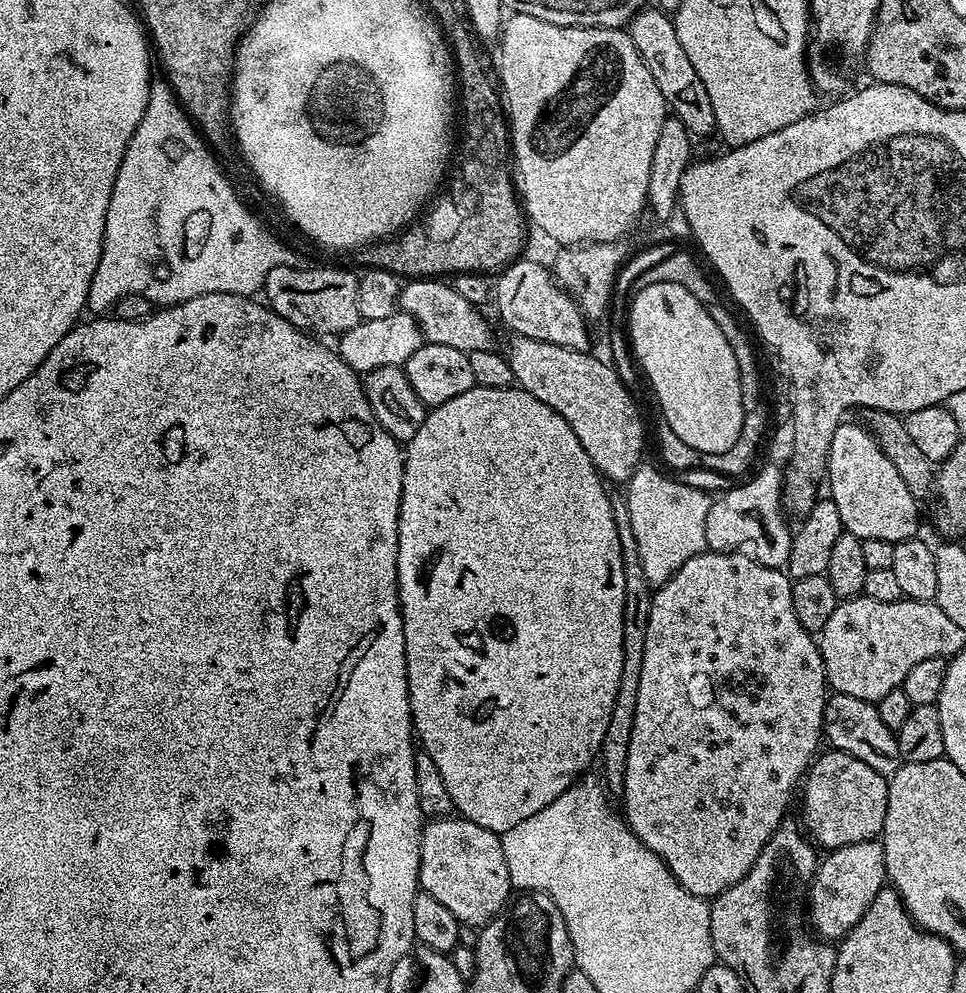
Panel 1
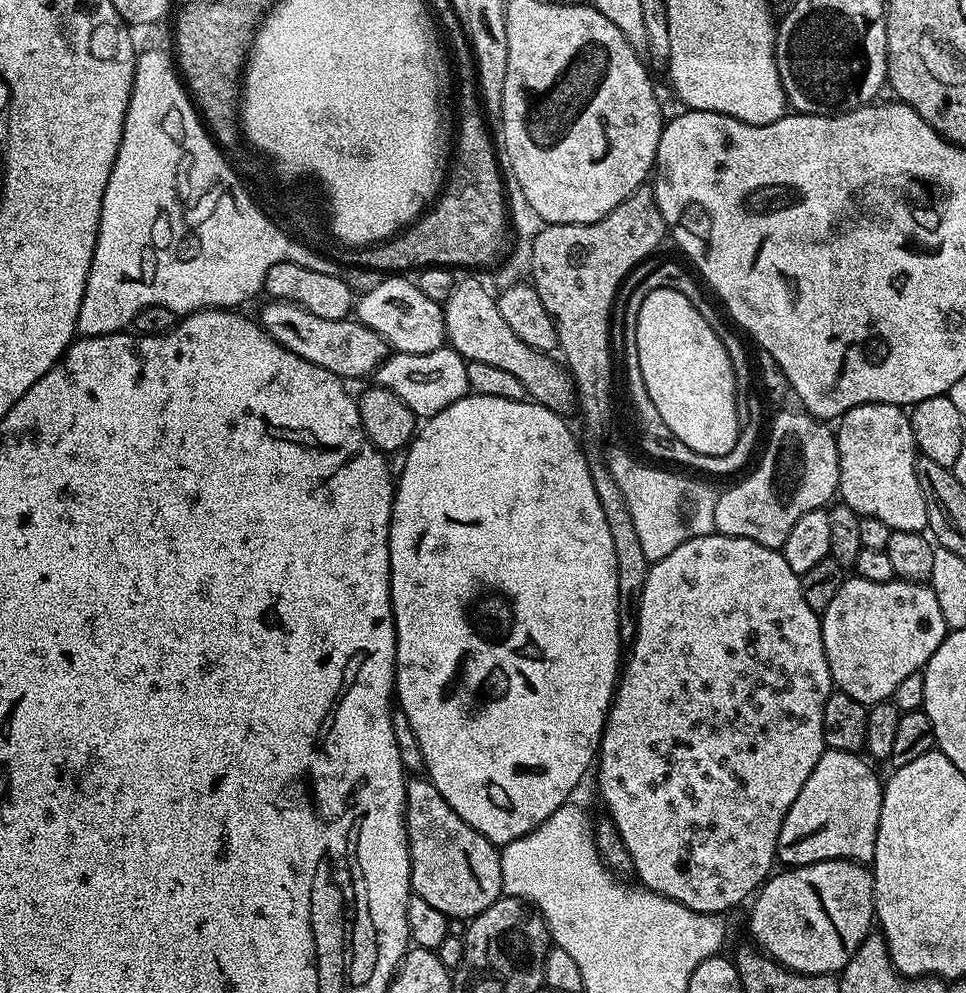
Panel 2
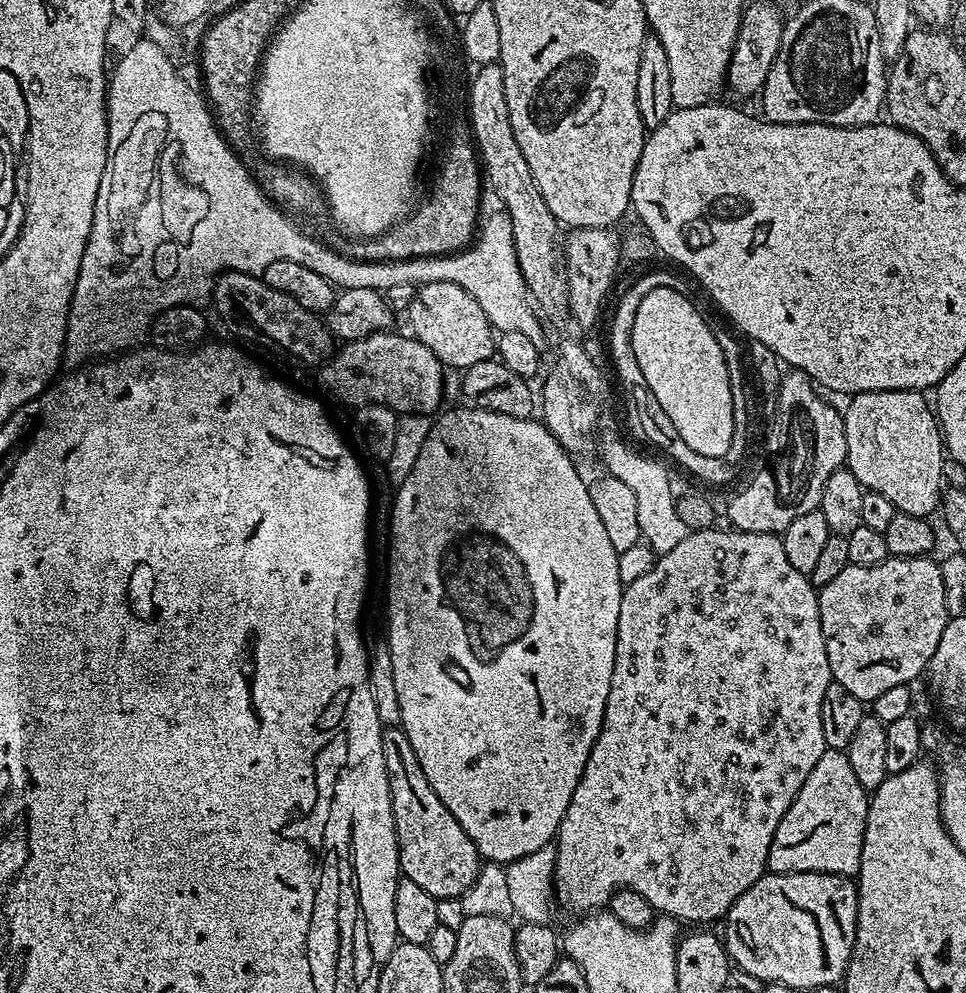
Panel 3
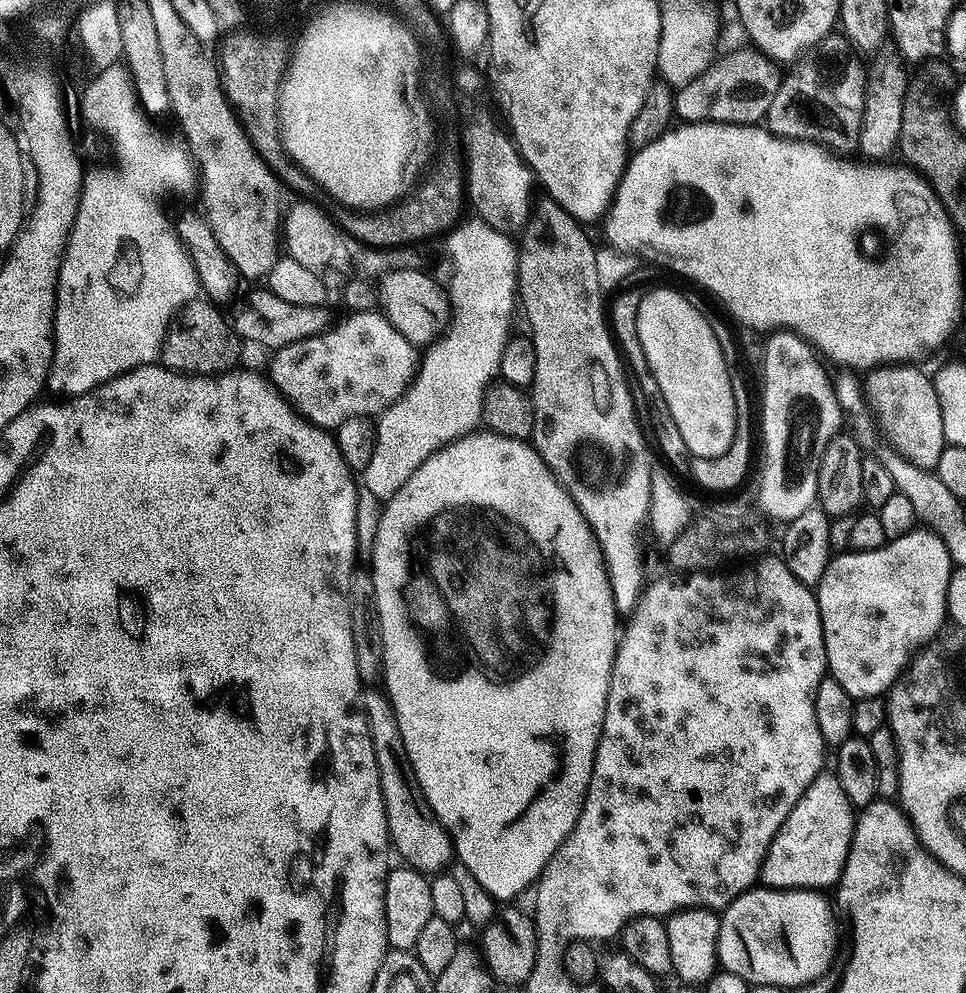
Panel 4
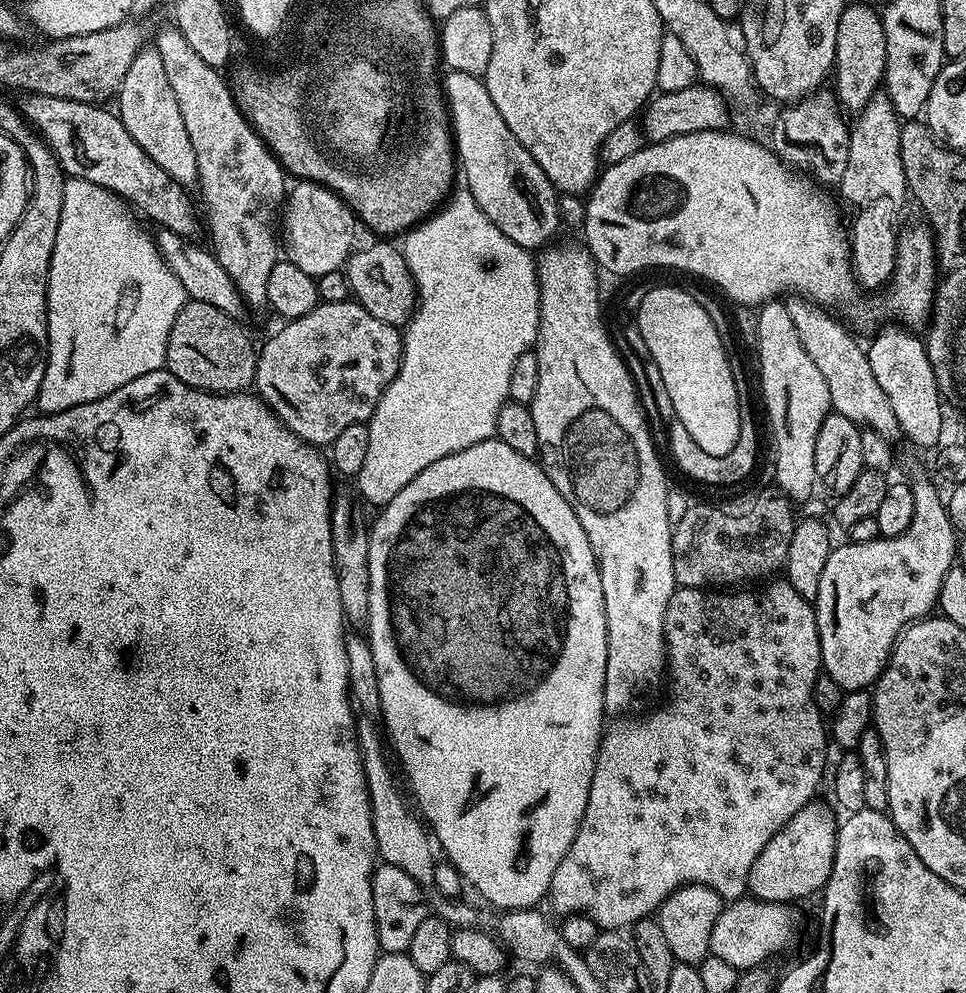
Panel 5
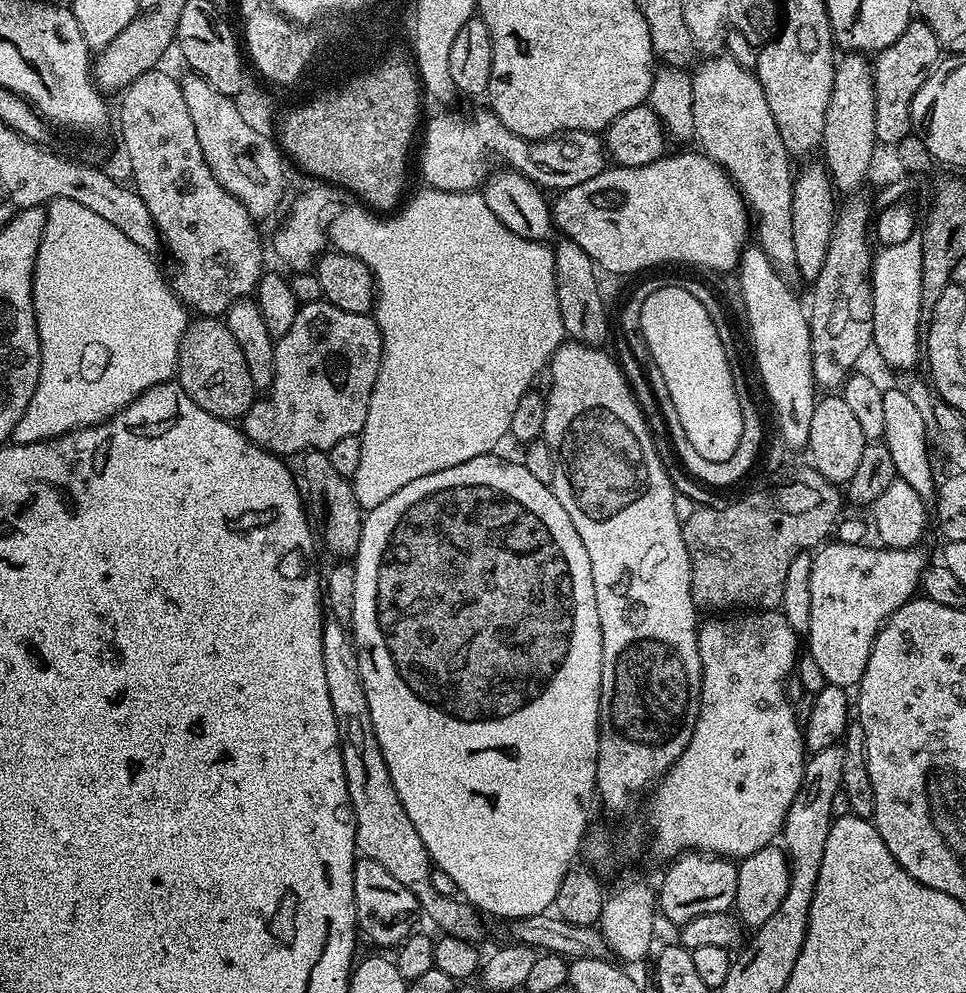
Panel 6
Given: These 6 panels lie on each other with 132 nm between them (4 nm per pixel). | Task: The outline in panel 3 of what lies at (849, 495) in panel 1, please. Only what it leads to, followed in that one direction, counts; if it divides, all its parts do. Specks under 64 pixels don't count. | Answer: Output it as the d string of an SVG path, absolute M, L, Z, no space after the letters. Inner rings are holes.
M878 390L877 392L857 392L851 397L852 400L848 404L848 409L843 409L844 429L846 430L846 450L848 451L848 459L846 468L852 472L857 482L864 490L877 492L890 498L890 502L894 502L897 512L905 512L906 514L914 514L925 518L931 517L932 511L939 509L942 504L942 487L940 483L944 480L944 460L946 461L946 445L942 439L942 429L936 419L933 405L930 403L929 397L924 392L911 392L910 390Z

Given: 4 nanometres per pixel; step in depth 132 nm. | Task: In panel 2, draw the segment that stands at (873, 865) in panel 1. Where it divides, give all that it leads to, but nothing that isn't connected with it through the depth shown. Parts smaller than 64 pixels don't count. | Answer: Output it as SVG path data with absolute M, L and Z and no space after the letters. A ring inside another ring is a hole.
M854 860L788 866L760 885L748 912L751 943L791 972L839 974L874 924L872 873ZM777 875L777 876L776 876ZM756 900L756 901L755 901Z

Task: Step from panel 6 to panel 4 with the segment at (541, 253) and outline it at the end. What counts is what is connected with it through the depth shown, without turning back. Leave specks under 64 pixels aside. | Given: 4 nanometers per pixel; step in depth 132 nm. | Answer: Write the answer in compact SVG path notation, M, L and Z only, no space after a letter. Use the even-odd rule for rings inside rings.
M465 219L463 222L457 223L456 227L451 229L446 236L446 239L448 239L448 252L452 255L452 260L456 266L452 278L452 285L447 285L446 288L448 299L452 305L452 318L446 334L423 349L422 359L418 364L416 379L405 390L404 396L398 398L398 402L394 402L386 411L380 413L376 420L376 445L374 446L374 454L370 457L370 466L366 466L366 470L362 474L362 488L363 491L365 488L374 499L380 500L379 502L387 502L390 498L394 498L394 494L398 494L398 490L402 490L402 486L406 486L406 482L410 482L410 474L414 474L414 470L418 470L418 466L422 466L422 462L426 462L426 458L430 458L430 454L434 454L440 448L444 448L452 440L457 440L459 436L465 436L469 432L477 431L478 425L482 420L482 398L484 397L484 391L488 388L489 384L497 379L500 371L502 350L506 346L510 335L510 329L508 327L512 324L512 311L517 311L518 308L518 281L516 279L518 248L509 233L499 232L497 228L490 227L482 219L471 219L468 221Z

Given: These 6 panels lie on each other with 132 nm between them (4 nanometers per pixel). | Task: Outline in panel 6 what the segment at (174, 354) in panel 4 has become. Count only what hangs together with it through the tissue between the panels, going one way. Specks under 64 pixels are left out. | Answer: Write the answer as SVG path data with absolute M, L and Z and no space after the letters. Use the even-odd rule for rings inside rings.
M196 318L189 323L178 346L176 376L184 391L206 414L214 414L223 420L239 421L250 410L258 393L246 370L246 358L238 346L227 323L220 318Z

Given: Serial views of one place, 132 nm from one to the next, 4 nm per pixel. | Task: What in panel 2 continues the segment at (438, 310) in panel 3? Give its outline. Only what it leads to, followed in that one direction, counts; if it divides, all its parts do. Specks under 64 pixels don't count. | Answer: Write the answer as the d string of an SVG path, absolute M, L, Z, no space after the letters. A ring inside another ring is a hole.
M475 275L465 276L468 276L465 280L464 277L457 279L451 294L442 305L445 335L450 347L467 361L487 362L490 366L499 366L514 374L514 378L522 382L525 393L535 403L546 406L550 411L561 414L568 414L571 408L573 411L577 403L577 392L572 373L559 359L555 360L555 355L526 346L526 342L522 342L522 338L510 330L506 318L502 318L496 305L496 296L484 289L482 281L472 277Z

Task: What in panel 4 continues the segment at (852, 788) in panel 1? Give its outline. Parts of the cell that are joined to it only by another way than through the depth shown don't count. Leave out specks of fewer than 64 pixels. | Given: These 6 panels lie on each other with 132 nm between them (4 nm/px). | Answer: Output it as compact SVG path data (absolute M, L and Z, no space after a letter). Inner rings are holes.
M835 771L818 773L772 839L768 856L760 867L760 880L769 888L828 890L839 884L850 854L856 818L857 813Z

